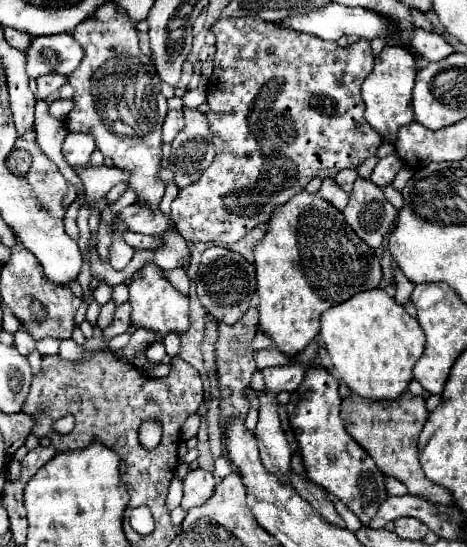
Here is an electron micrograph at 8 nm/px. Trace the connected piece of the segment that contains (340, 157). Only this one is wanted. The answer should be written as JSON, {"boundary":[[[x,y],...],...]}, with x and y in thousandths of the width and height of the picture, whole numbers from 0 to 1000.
{"boundary":[[[510,31],[510,35],[467,35],[463,38],[463,101],[458,101],[458,133],[450,141],[445,152],[445,192],[450,203],[441,207],[445,225],[450,225],[450,239],[458,247],[458,269],[463,269],[463,287],[454,294],[454,302],[433,316],[433,324],[420,335],[407,335],[403,342],[385,346],[381,360],[368,367],[368,389],[364,397],[373,400],[385,430],[398,441],[454,441],[454,444],[471,444],[471,448],[497,448],[510,437],[518,437],[531,422],[540,422],[544,415],[561,415],[578,408],[582,386],[600,375],[608,375],[612,367],[621,367],[638,349],[647,349],[660,331],[668,327],[715,327],[719,316],[737,313],[737,309],[767,309],[767,302],[805,283],[818,254],[814,247],[805,247],[805,239],[797,239],[797,232],[784,225],[779,218],[779,185],[771,181],[771,155],[784,144],[784,137],[797,130],[801,119],[801,101],[792,90],[792,79],[784,71],[771,71],[762,79],[754,79],[749,86],[724,86],[719,75],[690,75],[681,68],[664,68],[664,64],[647,64],[634,57],[612,57],[600,53],[587,42],[570,42],[561,35],[540,35],[540,31]]]}

